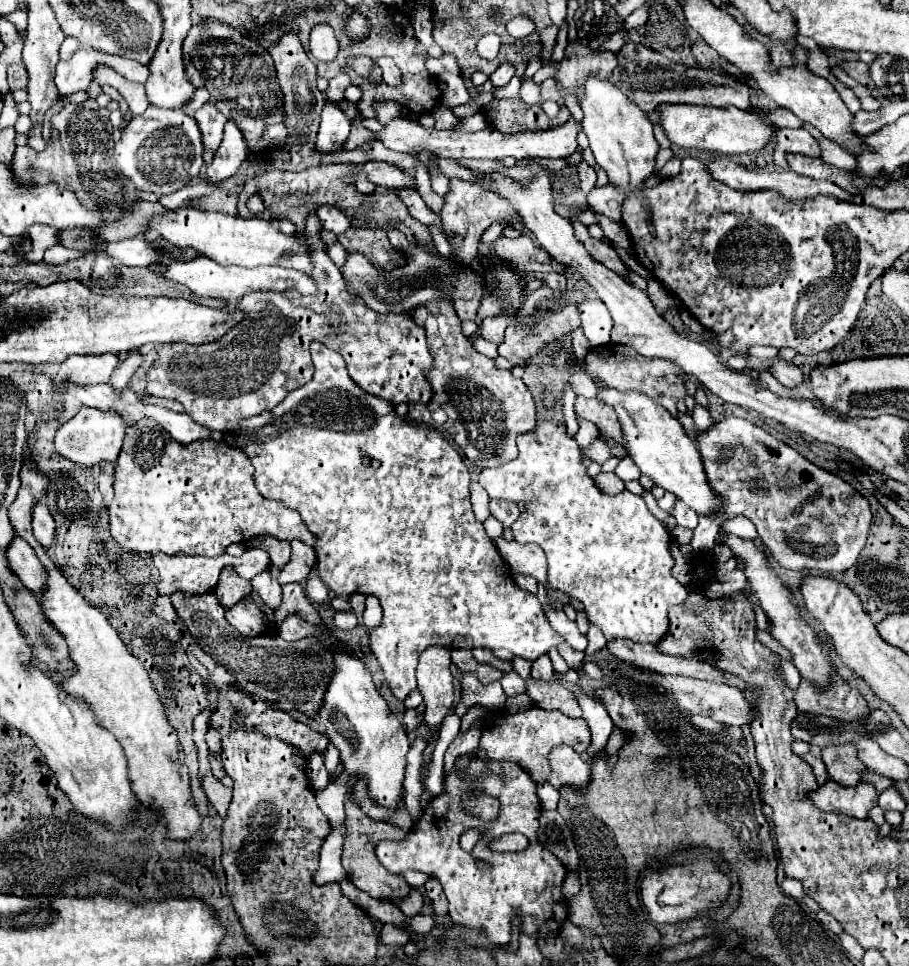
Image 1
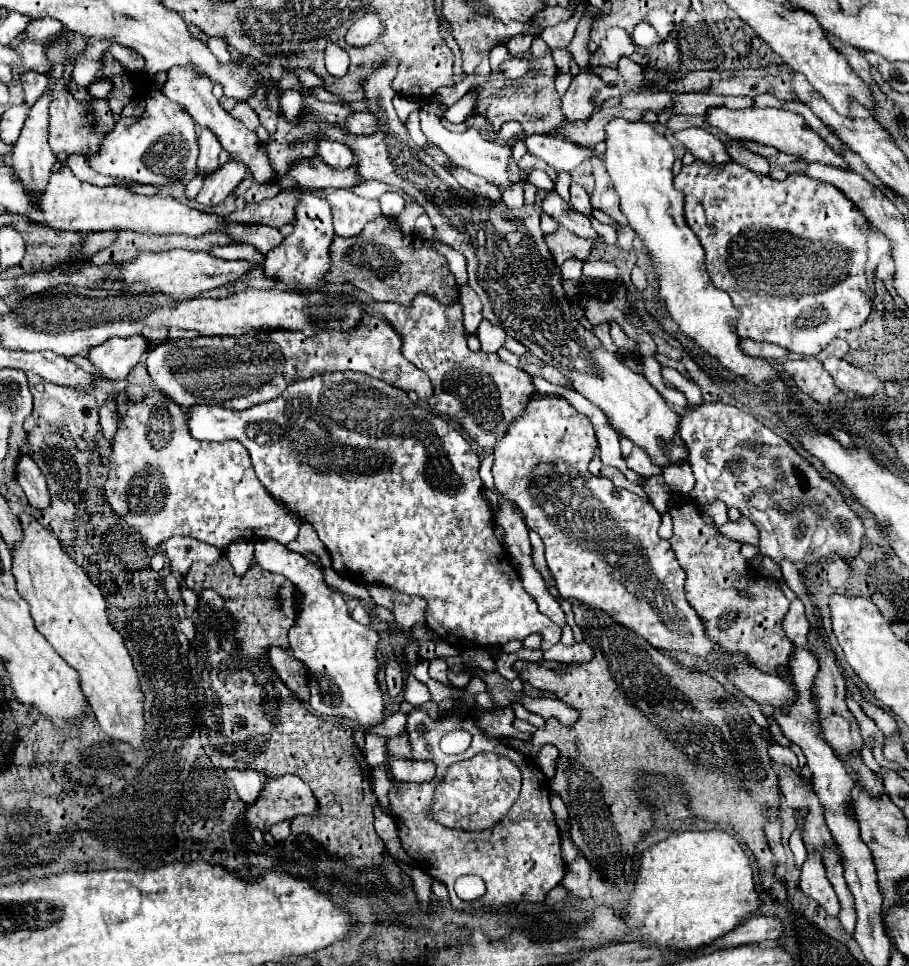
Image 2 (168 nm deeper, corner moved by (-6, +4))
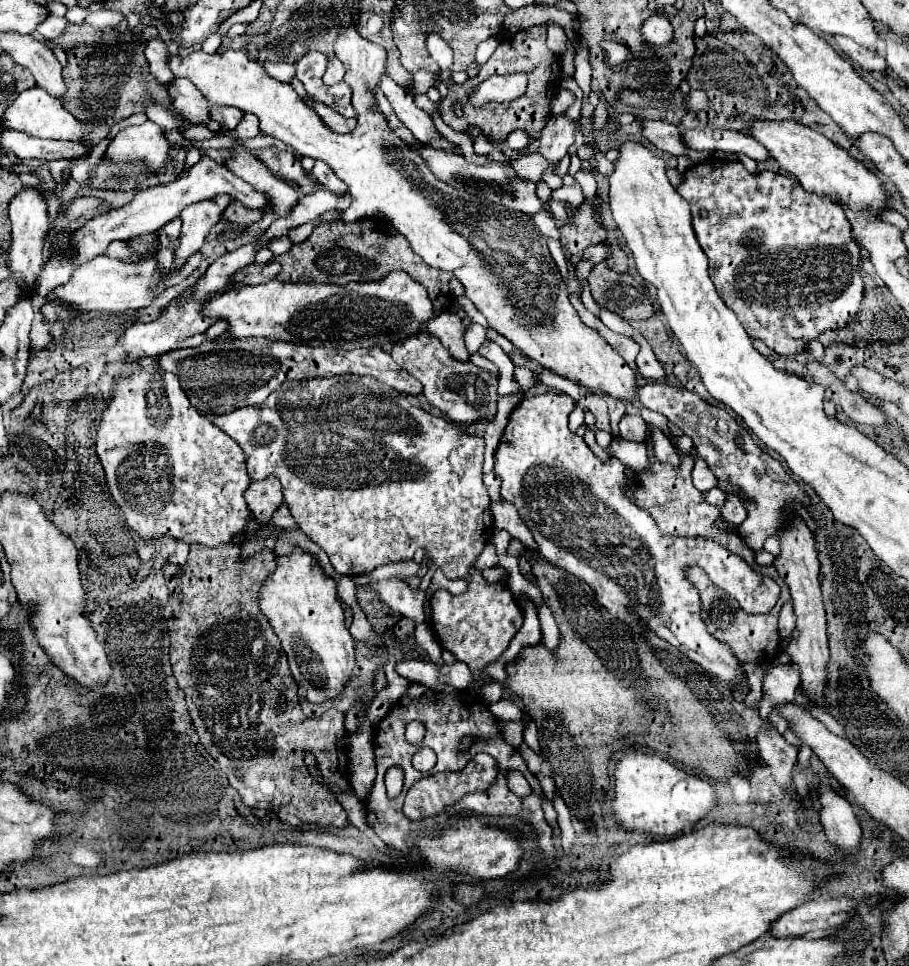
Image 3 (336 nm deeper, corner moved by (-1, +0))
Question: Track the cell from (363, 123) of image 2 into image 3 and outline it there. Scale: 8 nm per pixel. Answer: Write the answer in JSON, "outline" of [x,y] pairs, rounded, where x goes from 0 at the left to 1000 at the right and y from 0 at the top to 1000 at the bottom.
{"outline":[[[344,104],[344,114],[349,116],[349,120],[355,122],[358,130],[364,133],[366,137],[377,137],[380,139],[380,137],[386,137],[391,133],[391,126],[393,126],[391,122],[380,122],[375,118],[371,118],[369,114],[364,114],[362,110],[353,108],[353,106]]]}

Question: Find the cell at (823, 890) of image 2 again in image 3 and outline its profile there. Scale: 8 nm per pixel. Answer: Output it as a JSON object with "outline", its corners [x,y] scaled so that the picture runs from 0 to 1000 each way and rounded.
{"outline":[[[837,754],[833,760],[833,770],[837,776],[837,785],[848,795],[850,805],[864,814],[872,801],[872,793],[877,789],[877,774],[872,774],[864,764],[850,754]]]}

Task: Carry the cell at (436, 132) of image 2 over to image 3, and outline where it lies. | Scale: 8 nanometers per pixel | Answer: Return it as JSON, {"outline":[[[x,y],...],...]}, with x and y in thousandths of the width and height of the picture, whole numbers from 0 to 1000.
{"outline":[[[419,79],[417,91],[426,99],[426,104],[430,106],[435,120],[452,135],[452,139],[461,147],[465,147],[465,149],[470,149],[474,153],[492,155],[492,157],[498,157],[503,153],[501,149],[496,149],[496,147],[492,147],[490,143],[483,141],[483,137],[481,137],[474,120],[470,116],[465,116],[463,112],[457,110],[454,97],[450,93],[437,89],[428,79]]]}

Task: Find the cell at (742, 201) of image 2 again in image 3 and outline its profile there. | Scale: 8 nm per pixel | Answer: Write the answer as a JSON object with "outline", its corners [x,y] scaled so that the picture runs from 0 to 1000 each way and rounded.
{"outline":[[[806,166],[765,170],[762,174],[758,174],[754,178],[754,184],[751,184],[749,193],[745,195],[745,199],[760,213],[760,219],[762,219],[762,238],[767,242],[767,248],[769,248],[773,261],[780,267],[782,290],[787,294],[791,306],[795,308],[795,313],[809,323],[809,327],[813,329],[815,337],[820,340],[820,344],[824,348],[837,350],[857,369],[875,369],[877,364],[883,362],[883,352],[899,350],[908,342],[927,340],[927,337],[932,337],[943,327],[947,311],[949,311],[949,290],[945,286],[945,273],[943,273],[945,267],[947,267],[947,261],[945,261],[945,255],[936,246],[936,232],[930,226],[930,219],[921,211],[916,211],[912,205],[899,203],[894,199],[883,197],[881,190],[877,190],[877,186],[872,186],[868,182],[861,182],[861,180],[853,180],[853,178],[842,176],[835,182],[828,182],[828,180],[824,180],[820,176],[820,172],[815,168],[806,168]]]}

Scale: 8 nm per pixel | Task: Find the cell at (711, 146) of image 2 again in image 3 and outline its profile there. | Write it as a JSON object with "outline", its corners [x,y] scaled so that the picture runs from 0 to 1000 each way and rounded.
{"outline":[[[707,124],[705,126],[705,141],[710,145],[714,145],[723,155],[729,155],[734,159],[740,159],[740,161],[747,161],[747,159],[754,159],[758,161],[765,170],[769,168],[776,168],[782,157],[765,157],[765,155],[758,155],[751,147],[749,147],[749,141],[747,141],[747,133],[736,128],[736,126],[723,126],[723,124]]]}

